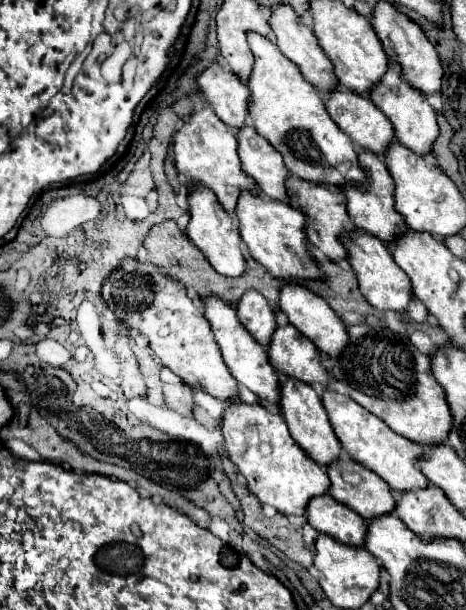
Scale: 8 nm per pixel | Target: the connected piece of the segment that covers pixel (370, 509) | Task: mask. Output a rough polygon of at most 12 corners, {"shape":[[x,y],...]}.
{"shape":[[354,461],[328,471],[330,495],[364,519],[390,515],[394,493]]}

